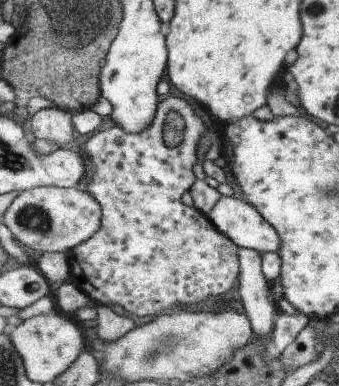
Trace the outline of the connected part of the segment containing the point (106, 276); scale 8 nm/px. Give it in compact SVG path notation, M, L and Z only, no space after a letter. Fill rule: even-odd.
M170 96L160 102L156 118L140 134L128 134L114 125L100 130L85 144L85 154L94 166L87 191L102 206L102 226L90 240L74 247L70 255L73 284L91 300L104 306L121 306L136 320L150 324L160 314L184 312L184 308L198 308L210 304L212 298L228 300L240 288L239 247L226 236L200 209L188 206L183 196L194 186L196 174L196 146L206 132L206 124L192 110L190 102L180 96ZM176 110L185 118L184 142L172 148L164 140L164 124L168 114Z

